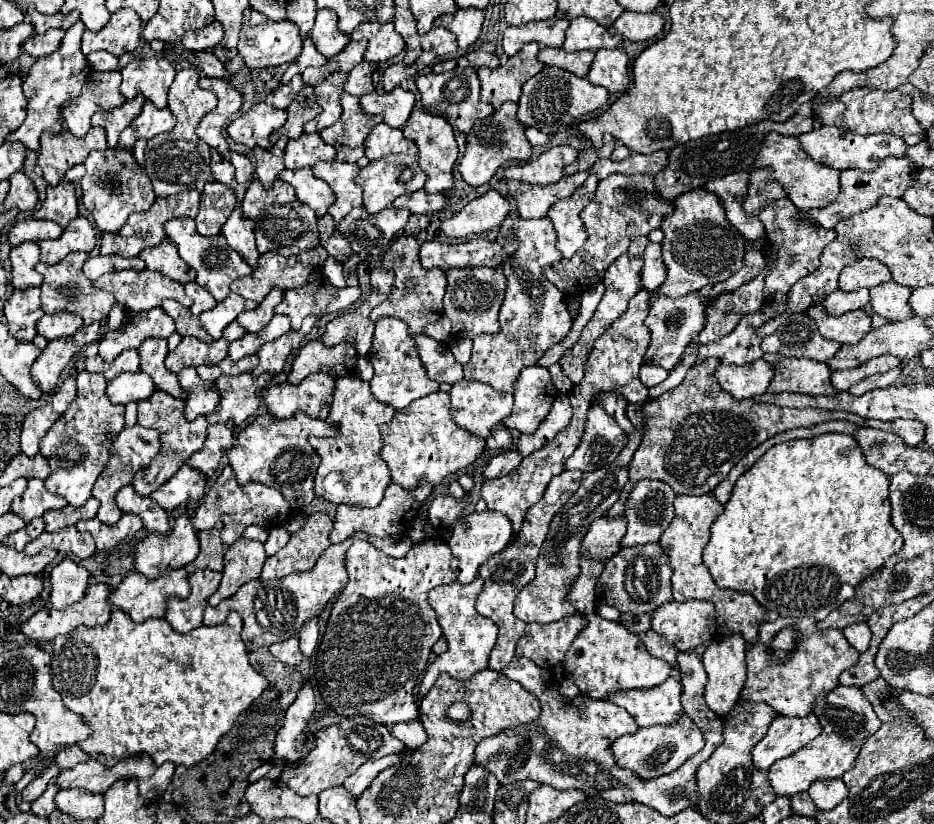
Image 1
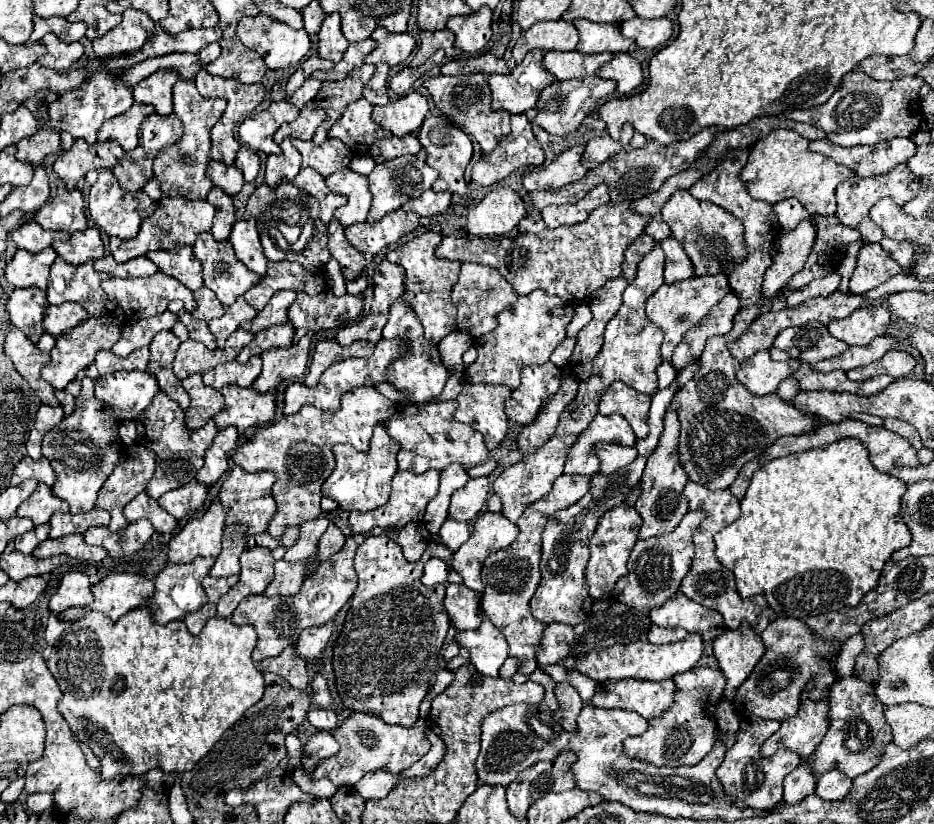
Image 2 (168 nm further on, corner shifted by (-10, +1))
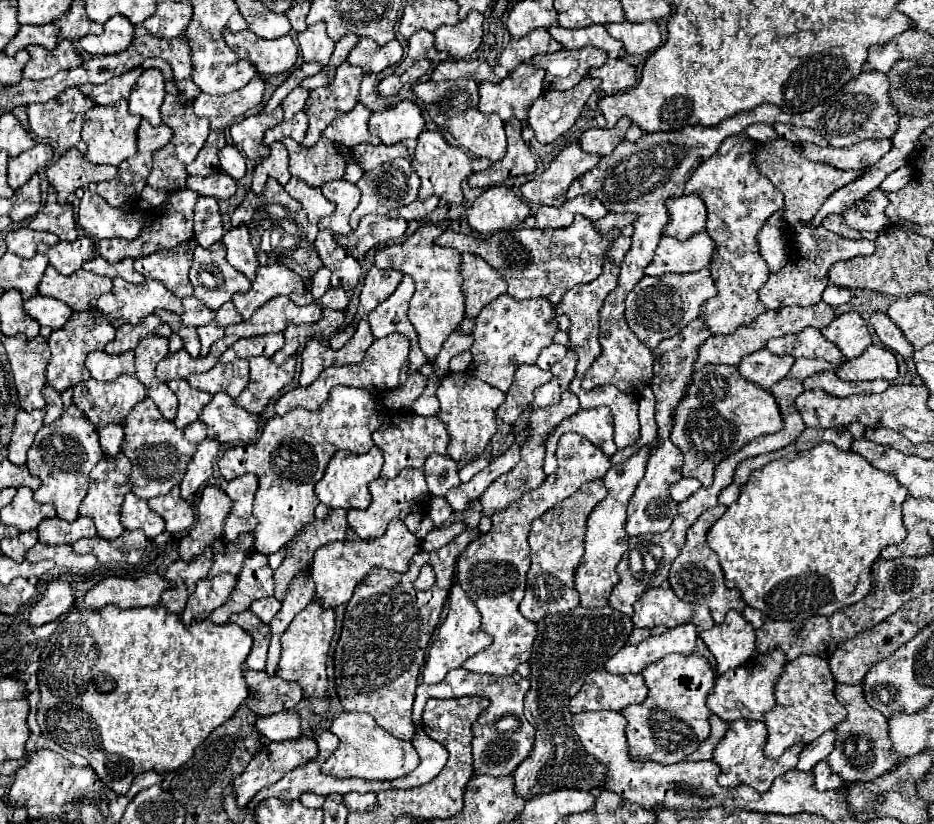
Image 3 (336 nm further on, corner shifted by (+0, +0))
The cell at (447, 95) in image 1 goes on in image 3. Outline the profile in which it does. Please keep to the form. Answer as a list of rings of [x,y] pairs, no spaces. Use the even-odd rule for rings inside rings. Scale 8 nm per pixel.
[[[455,79],[455,81],[419,81],[413,85],[413,93],[417,99],[423,101],[427,107],[431,119],[441,127],[441,131],[447,131],[453,135],[459,147],[471,151],[475,157],[487,157],[491,161],[499,161],[505,155],[505,129],[503,121],[497,115],[481,115],[477,109],[479,95],[477,95],[477,83],[469,79]]]

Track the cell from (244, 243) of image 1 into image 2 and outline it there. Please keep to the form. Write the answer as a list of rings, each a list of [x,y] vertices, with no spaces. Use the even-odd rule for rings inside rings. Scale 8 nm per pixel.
[[[239,220],[233,224],[229,242],[233,244],[235,256],[255,274],[263,276],[267,270],[267,258],[263,254],[263,246],[259,242],[259,234],[255,228],[255,220]]]

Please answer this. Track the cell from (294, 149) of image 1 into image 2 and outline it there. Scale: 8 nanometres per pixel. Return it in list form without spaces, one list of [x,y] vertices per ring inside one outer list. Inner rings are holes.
[[[327,138],[321,146],[315,146],[313,142],[303,142],[303,140],[293,140],[293,146],[301,152],[303,162],[301,168],[313,168],[321,176],[331,176],[337,170],[343,170],[351,162],[351,154],[347,146],[341,140]]]

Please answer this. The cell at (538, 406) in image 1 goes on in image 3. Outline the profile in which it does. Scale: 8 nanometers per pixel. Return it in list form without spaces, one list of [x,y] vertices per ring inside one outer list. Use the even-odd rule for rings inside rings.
[[[519,365],[515,371],[515,381],[505,395],[503,405],[497,407],[497,417],[513,425],[517,417],[529,407],[533,391],[547,381],[551,381],[551,371],[543,371],[537,365]]]

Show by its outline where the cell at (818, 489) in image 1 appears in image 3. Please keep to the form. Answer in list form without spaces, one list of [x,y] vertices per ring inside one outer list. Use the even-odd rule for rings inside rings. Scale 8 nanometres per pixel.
[[[821,443],[821,445],[815,445],[811,451],[795,453],[795,455],[789,455],[785,459],[767,463],[761,469],[755,469],[751,473],[749,481],[741,487],[739,499],[709,529],[709,533],[707,533],[707,545],[719,557],[721,569],[725,573],[725,585],[729,589],[739,589],[741,591],[741,597],[745,599],[745,603],[749,607],[753,607],[753,609],[763,611],[769,619],[785,619],[785,621],[791,621],[799,613],[803,613],[805,617],[811,617],[811,615],[833,615],[837,609],[841,609],[841,607],[845,607],[849,603],[857,603],[859,599],[863,599],[871,591],[871,565],[875,563],[875,559],[881,555],[881,551],[887,545],[901,543],[905,539],[907,531],[905,531],[905,525],[901,521],[901,505],[903,505],[905,499],[907,499],[905,487],[901,487],[889,473],[883,473],[883,471],[873,469],[869,465],[869,461],[865,461],[861,455],[857,455],[853,451],[841,451],[835,445]]]

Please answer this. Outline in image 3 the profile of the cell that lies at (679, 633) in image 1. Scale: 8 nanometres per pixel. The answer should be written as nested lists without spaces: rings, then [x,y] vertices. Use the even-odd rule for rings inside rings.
[[[669,587],[649,589],[637,599],[633,609],[635,611],[631,619],[635,627],[677,627],[683,623],[693,623],[697,627],[697,633],[701,633],[715,625],[709,609],[705,609],[703,605],[691,605],[677,599]]]

